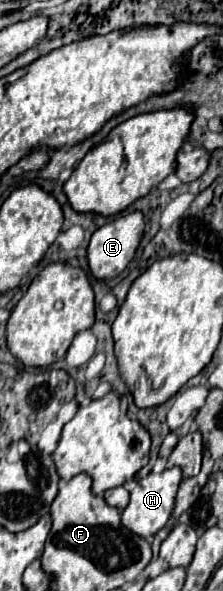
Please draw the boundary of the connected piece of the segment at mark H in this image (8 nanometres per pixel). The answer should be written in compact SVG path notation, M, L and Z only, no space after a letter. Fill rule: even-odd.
M173 466L173 468L165 468L163 472L149 472L145 478L137 480L135 488L131 490L131 500L127 504L127 508L121 514L121 524L131 530L137 536L153 536L157 534L165 522L169 520L171 512L173 512L173 502L175 502L175 494L181 482L181 468Z

